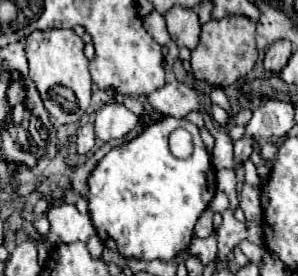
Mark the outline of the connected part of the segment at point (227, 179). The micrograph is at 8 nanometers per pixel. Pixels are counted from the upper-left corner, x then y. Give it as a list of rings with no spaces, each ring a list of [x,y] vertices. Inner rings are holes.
[[[220,170],[220,174],[218,174],[218,188],[228,194],[230,206],[232,206],[232,210],[236,210],[238,194],[236,194],[236,178],[234,178],[232,170]]]

